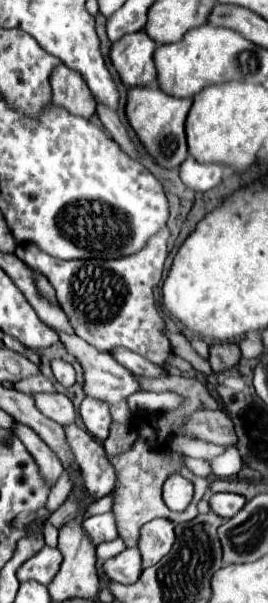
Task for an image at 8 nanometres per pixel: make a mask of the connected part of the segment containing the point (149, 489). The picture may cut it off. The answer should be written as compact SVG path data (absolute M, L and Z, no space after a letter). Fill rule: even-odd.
M162 374L158 378L146 378L146 376L136 376L140 390L144 392L174 392L178 396L184 398L184 402L174 408L174 410L158 410L158 412L138 412L132 416L130 420L130 428L136 430L138 438L136 442L122 454L118 456L108 456L110 464L116 470L116 484L110 492L110 496L114 498L112 504L112 514L116 518L116 526L118 526L118 534L122 536L122 540L128 546L136 546L138 544L138 534L140 528L154 520L154 518L168 518L176 524L180 522L188 522L192 518L198 516L196 504L202 500L202 496L208 490L208 480L206 478L198 478L194 476L186 466L184 466L184 454L176 452L172 448L172 442L176 436L180 436L180 430L186 422L186 418L196 412L196 410L218 410L220 404L218 400L208 392L208 388L198 382L196 378L188 378L188 376L170 376L170 374ZM172 474L182 474L186 480L190 480L194 484L194 498L190 502L190 506L184 512L172 512L164 500L162 500L162 484L166 482L168 476Z

